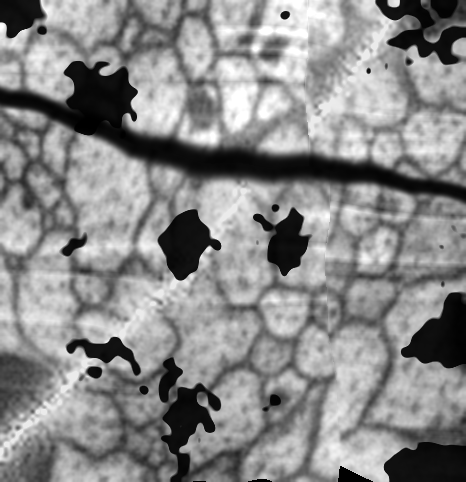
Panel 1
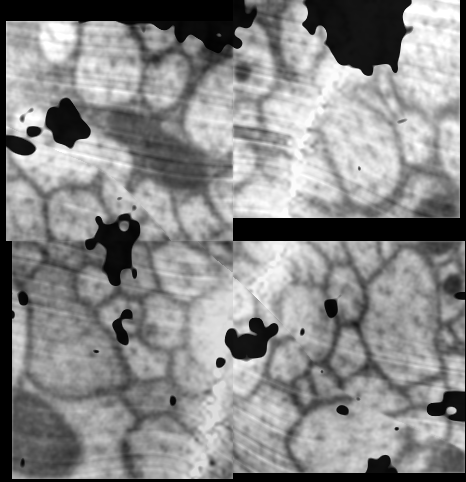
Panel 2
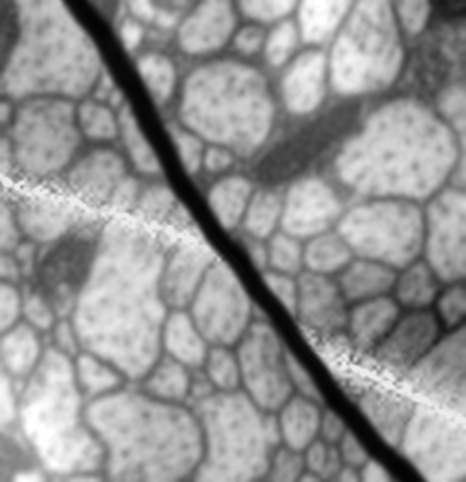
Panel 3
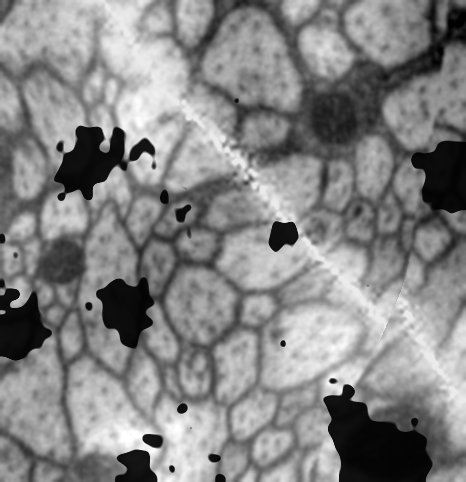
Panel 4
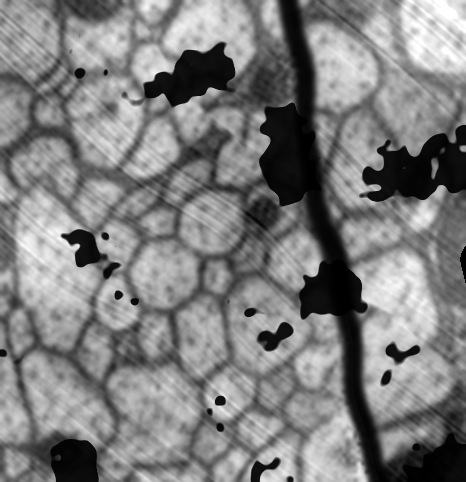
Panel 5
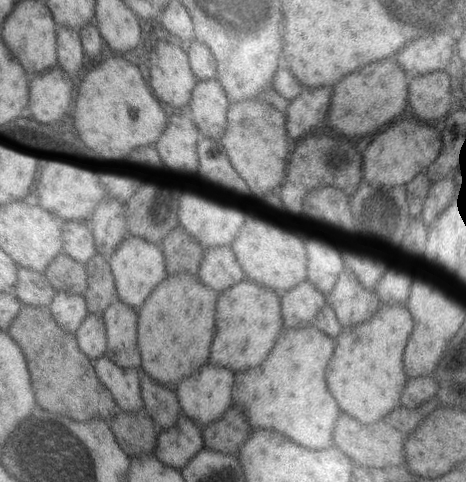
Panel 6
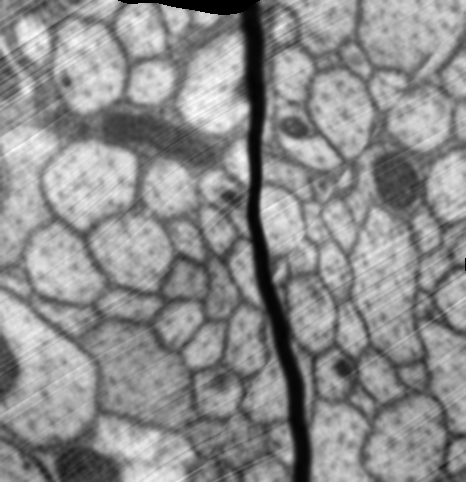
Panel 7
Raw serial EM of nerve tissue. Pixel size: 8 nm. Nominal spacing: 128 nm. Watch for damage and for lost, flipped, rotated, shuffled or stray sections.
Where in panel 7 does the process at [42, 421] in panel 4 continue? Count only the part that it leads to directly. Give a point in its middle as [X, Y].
[463, 385]

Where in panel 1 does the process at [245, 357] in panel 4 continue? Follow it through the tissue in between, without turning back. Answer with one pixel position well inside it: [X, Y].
[244, 259]

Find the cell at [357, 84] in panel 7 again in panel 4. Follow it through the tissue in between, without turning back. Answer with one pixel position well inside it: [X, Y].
[144, 115]

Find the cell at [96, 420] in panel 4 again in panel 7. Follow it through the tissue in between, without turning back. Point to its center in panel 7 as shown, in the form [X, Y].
[407, 451]

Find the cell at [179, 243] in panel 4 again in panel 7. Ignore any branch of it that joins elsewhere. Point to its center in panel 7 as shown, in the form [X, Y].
[301, 255]

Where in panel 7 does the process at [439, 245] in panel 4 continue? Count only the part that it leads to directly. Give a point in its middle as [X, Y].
[180, 322]

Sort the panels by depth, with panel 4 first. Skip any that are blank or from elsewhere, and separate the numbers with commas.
4, 5, 3, 6, 2, 1, 7

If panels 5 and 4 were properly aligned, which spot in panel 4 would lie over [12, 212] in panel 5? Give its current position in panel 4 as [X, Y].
[85, 229]

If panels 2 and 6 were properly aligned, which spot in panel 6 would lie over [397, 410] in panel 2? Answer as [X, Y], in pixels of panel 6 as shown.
[365, 309]

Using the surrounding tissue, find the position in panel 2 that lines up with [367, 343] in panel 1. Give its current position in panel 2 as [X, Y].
[140, 425]

